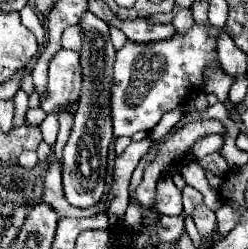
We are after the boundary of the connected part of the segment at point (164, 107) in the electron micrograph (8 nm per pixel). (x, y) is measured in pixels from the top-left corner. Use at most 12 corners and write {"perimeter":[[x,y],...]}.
{"perimeter":[[221,30],[117,52],[113,132],[153,130],[203,90]]}

